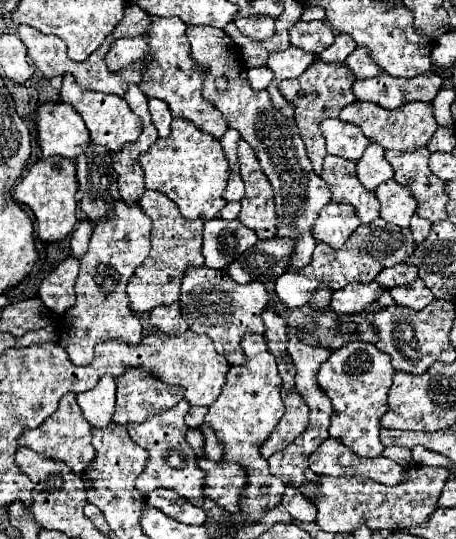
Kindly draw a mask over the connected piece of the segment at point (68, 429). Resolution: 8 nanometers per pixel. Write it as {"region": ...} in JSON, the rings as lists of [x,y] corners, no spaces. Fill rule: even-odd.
{"region":[[[64,394],[60,398],[58,410],[42,426],[22,432],[18,446],[28,446],[30,450],[42,454],[44,458],[66,462],[72,468],[72,472],[76,472],[80,476],[82,472],[86,472],[92,466],[92,460],[96,458],[96,452],[94,452],[90,440],[92,440],[92,428],[88,426],[88,422],[82,416],[82,410],[76,402],[76,394]]]}

